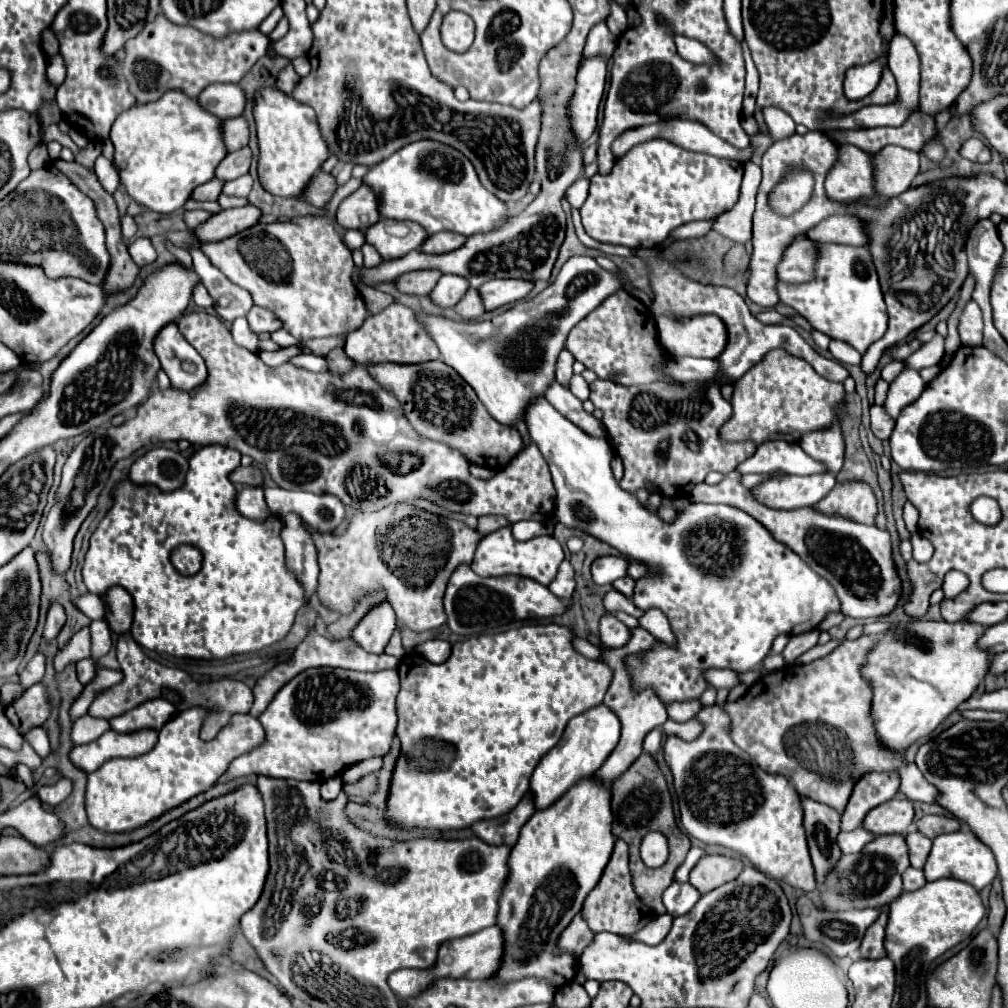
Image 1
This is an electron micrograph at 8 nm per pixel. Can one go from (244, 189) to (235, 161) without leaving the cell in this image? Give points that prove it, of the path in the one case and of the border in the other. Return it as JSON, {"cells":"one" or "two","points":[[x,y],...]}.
{"cells":"two","points":[[225,183],[229,182],[230,180],[236,180],[236,178],[239,178],[244,174],[249,174]]}

